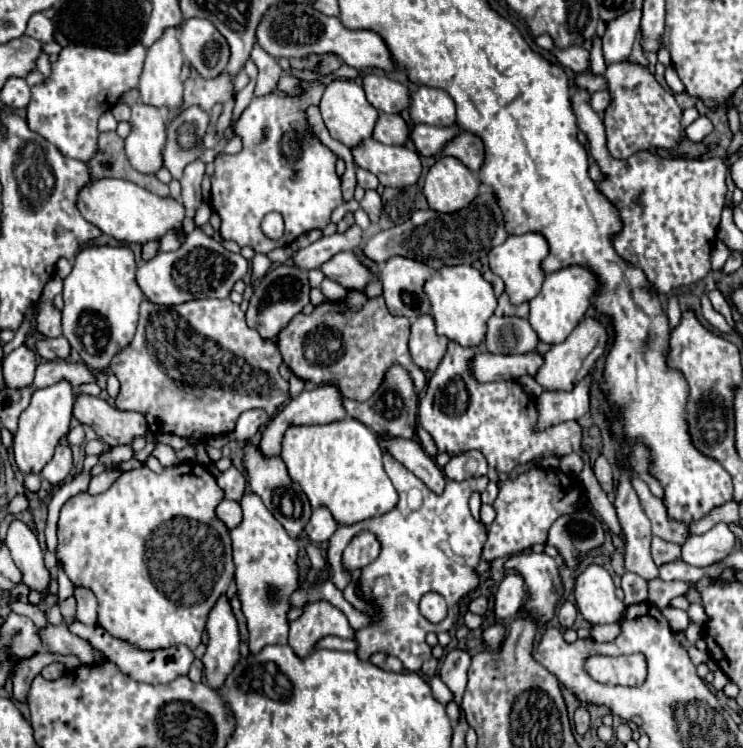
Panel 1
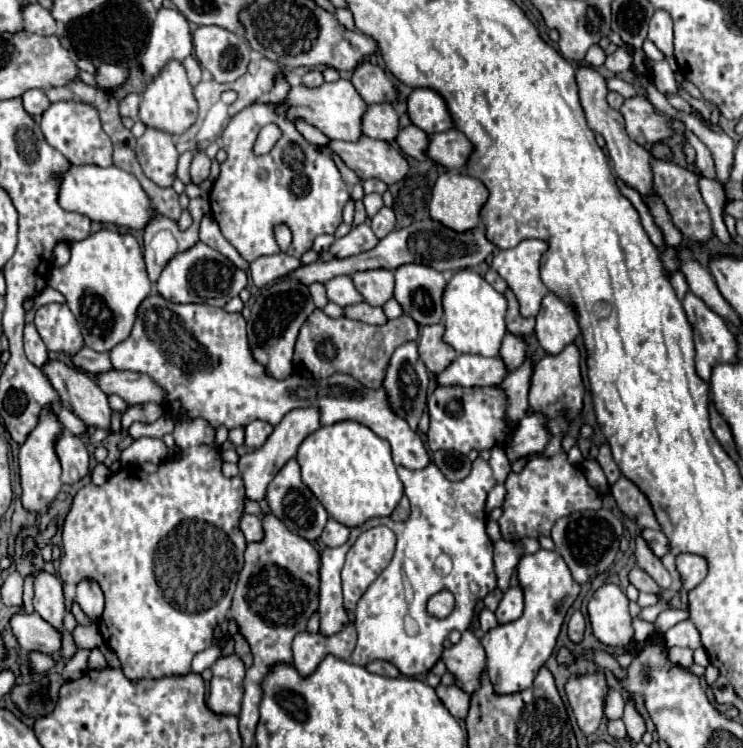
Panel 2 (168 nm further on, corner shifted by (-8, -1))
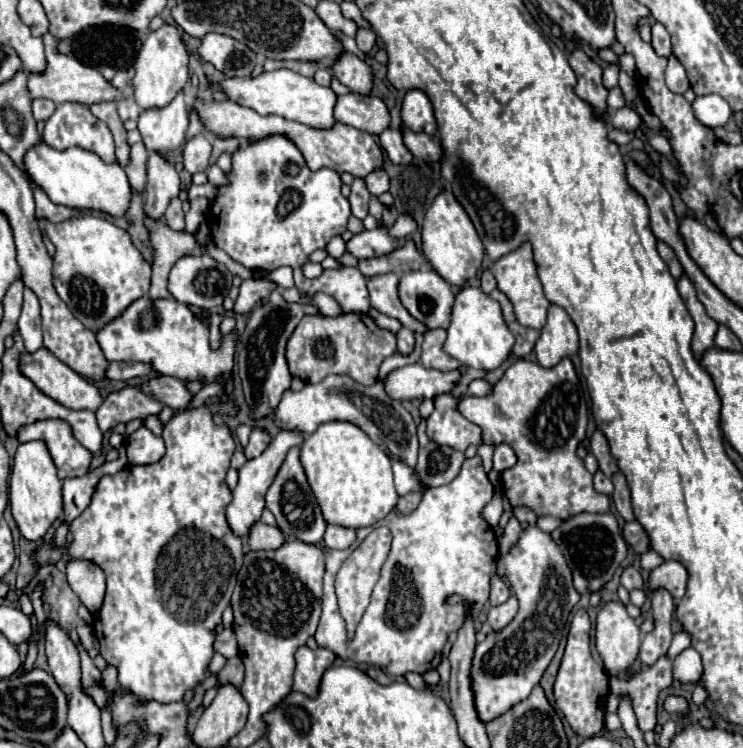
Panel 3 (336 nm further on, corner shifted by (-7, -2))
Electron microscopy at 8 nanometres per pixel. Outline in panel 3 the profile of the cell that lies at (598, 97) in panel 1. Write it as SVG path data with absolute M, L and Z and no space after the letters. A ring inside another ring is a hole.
M615 86L615 88L609 90L607 106L609 106L611 110L617 110L617 108L623 108L623 106L625 106L625 98L623 98L623 92L621 92L619 86Z

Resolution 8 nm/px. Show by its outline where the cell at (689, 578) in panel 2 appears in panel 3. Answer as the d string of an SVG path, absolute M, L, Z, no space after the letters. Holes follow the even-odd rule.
M675 560L653 568L649 574L649 590L655 592L659 588L669 590L673 600L679 600L687 588L687 570Z

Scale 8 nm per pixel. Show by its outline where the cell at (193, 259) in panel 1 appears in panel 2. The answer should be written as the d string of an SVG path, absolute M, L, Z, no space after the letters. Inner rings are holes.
M198 241L194 247L174 255L168 261L168 265L164 267L164 271L156 281L156 291L172 303L208 303L214 307L224 307L230 299L234 299L246 287L246 283L248 283L246 271L238 269L220 251ZM208 289L210 289L210 295L208 295Z

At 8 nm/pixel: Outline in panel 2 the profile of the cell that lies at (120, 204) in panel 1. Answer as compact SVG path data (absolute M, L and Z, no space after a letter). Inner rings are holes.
M72 165L62 179L58 201L66 211L76 211L92 221L110 223L122 229L144 229L156 217L156 209L152 207L152 201L140 187L138 179L114 165L106 169L96 165Z

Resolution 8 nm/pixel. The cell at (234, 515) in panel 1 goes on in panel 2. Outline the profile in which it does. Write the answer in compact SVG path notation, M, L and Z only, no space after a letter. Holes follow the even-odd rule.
M244 513L242 519L240 519L240 531L244 533L244 537L246 537L248 543L250 543L250 541L260 541L260 539L262 539L262 533L264 533L264 531L262 531L262 521L260 521L260 517Z

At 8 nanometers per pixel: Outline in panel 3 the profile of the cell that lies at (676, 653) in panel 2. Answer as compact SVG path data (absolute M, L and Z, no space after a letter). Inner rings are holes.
M667 656L659 658L647 670L635 674L631 680L611 678L611 690L615 694L627 694L633 700L633 710L643 732L653 730L657 724L657 698L663 688L669 688L671 678L671 660Z

